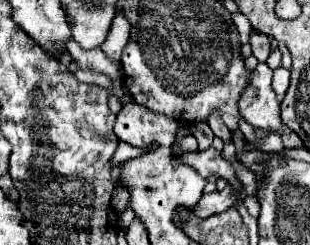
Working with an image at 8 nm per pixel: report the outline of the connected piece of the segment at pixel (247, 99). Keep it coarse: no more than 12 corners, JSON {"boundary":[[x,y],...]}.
{"boundary":[[257,63],[239,99],[253,127],[289,133],[279,121],[273,71]]}

